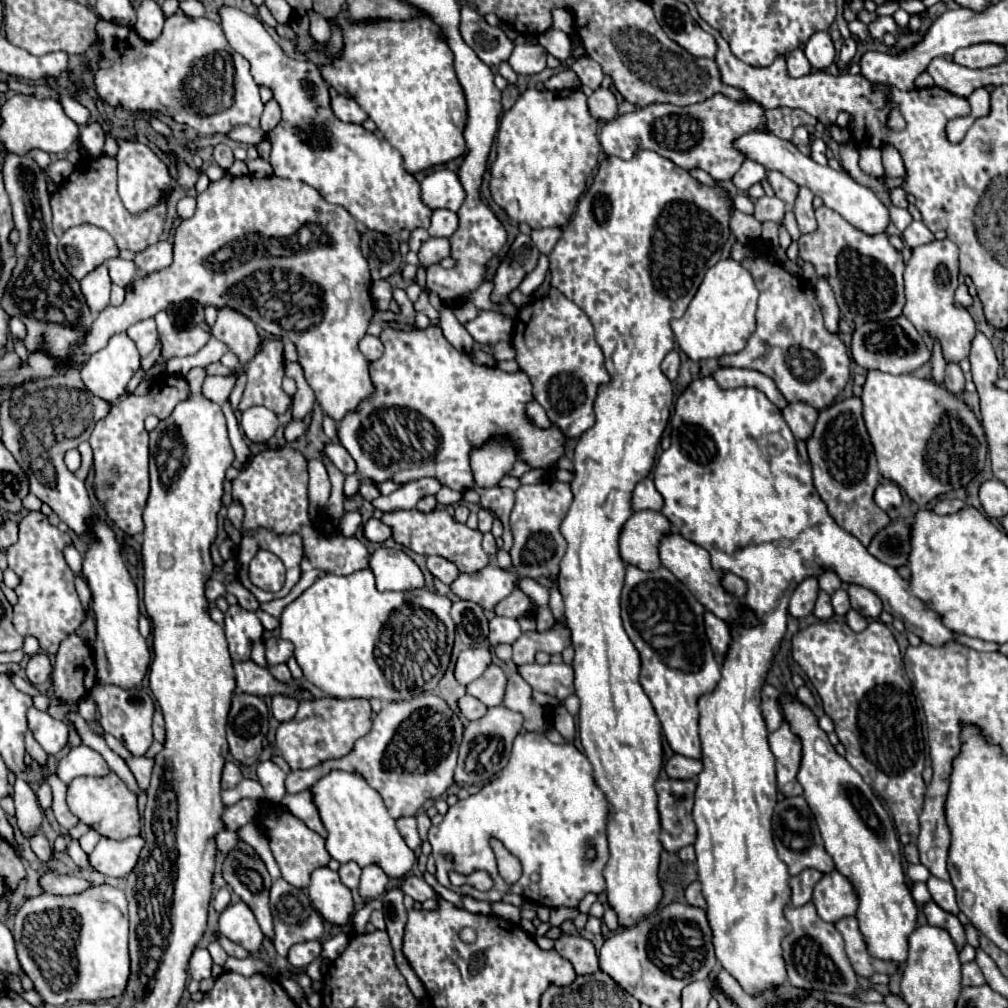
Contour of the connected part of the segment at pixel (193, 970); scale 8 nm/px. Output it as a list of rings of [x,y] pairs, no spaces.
[[[197,948],[191,956],[191,962],[189,962],[189,974],[193,980],[203,980],[203,978],[211,978],[211,968],[213,968],[213,962],[211,962],[211,956],[205,948]]]

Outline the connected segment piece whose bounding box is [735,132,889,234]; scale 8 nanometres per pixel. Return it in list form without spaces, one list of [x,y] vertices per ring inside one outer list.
[[[749,132],[749,134],[743,134],[735,142],[735,146],[747,158],[757,160],[759,164],[763,164],[767,170],[779,170],[787,178],[791,178],[793,182],[797,182],[799,186],[807,186],[815,196],[819,196],[825,202],[825,206],[829,206],[831,210],[839,212],[847,222],[851,222],[859,230],[865,230],[867,234],[885,232],[885,228],[889,224],[889,212],[887,212],[887,208],[879,202],[879,198],[867,186],[861,186],[853,178],[849,178],[847,172],[833,170],[829,166],[817,164],[811,156],[803,156],[789,140],[781,140],[781,138],[773,136],[773,134]]]

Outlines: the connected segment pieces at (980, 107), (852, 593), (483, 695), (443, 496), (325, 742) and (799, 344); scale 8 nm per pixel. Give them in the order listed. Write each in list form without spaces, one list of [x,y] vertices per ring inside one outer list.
[[[977,88],[967,100],[973,108],[973,112],[971,112],[973,118],[981,118],[981,116],[989,114],[989,90],[987,88]]]
[[[851,584],[849,586],[849,598],[851,598],[851,608],[855,612],[859,612],[861,616],[865,618],[879,618],[883,606],[881,606],[881,600],[875,592],[871,592],[869,588],[863,588],[863,586],[855,586]]]
[[[489,664],[485,674],[467,686],[467,694],[481,700],[487,708],[499,706],[503,702],[505,684],[507,684],[505,672],[497,664]]]
[[[443,486],[443,488],[437,492],[437,502],[439,502],[441,506],[457,504],[457,502],[461,502],[461,500],[463,500],[461,494],[455,492],[455,490],[451,490],[451,488],[447,488],[447,486]]]
[[[317,698],[317,702],[301,702],[299,712],[291,722],[277,728],[275,746],[291,768],[311,768],[329,758],[343,758],[353,750],[353,744],[371,730],[369,700],[337,700]]]
[[[763,252],[747,256],[741,264],[753,274],[759,290],[757,328],[749,336],[747,346],[737,354],[721,356],[717,360],[719,366],[763,372],[777,382],[787,402],[805,402],[819,412],[825,410],[849,382],[849,356],[845,344],[825,328],[813,286],[799,282]]]

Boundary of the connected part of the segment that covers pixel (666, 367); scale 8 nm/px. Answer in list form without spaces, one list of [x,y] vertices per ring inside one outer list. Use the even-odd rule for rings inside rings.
[[[675,350],[669,352],[669,354],[665,356],[661,368],[663,368],[663,374],[665,374],[669,380],[675,380],[675,378],[677,378],[677,372],[679,372],[679,354],[677,354]]]

